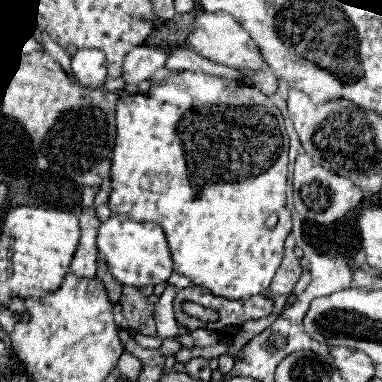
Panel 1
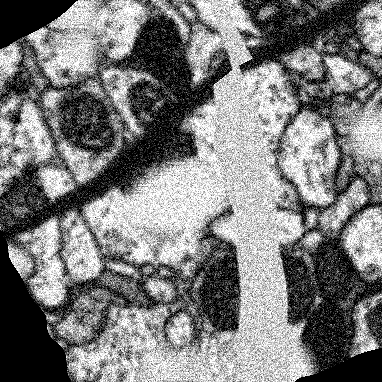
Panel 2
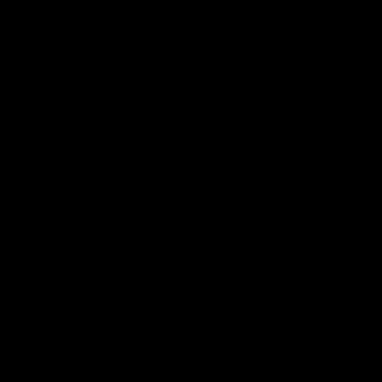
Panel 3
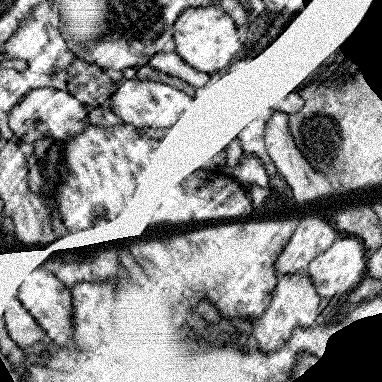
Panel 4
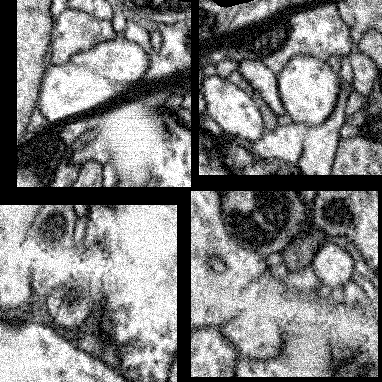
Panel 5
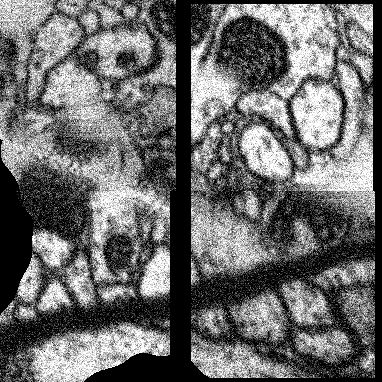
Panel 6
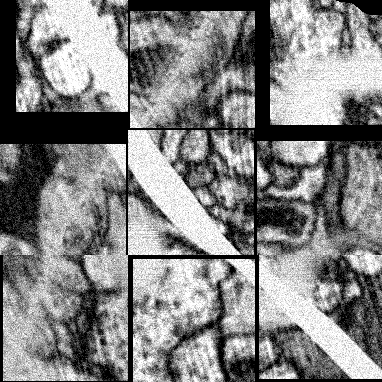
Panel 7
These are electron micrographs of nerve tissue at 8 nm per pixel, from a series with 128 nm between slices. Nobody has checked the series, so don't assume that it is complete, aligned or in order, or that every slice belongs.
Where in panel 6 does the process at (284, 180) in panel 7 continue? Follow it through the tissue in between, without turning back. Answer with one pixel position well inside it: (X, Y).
(299, 155)

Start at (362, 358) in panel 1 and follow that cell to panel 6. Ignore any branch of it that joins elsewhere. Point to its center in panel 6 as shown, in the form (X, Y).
(122, 52)

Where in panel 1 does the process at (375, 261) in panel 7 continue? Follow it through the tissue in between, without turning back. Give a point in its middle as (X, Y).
(88, 67)

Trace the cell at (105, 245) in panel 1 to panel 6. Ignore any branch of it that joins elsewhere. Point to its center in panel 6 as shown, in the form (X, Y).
(264, 153)

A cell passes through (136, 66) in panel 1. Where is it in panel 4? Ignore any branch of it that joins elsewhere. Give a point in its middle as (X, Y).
(309, 190)

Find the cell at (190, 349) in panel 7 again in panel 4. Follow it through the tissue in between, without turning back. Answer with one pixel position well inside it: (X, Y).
(293, 303)

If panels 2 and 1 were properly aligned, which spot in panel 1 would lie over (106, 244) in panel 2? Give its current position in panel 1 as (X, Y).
(188, 65)

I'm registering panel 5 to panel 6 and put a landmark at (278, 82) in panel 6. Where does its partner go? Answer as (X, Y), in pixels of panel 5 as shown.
(265, 56)

